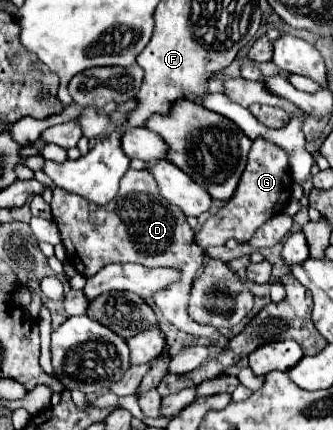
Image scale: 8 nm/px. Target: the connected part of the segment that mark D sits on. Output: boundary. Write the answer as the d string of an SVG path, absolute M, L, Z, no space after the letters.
M129 169L121 179L121 189L113 201L103 207L95 207L89 201L81 199L75 193L53 187L51 201L53 221L59 227L61 241L67 249L67 259L77 267L83 277L95 275L101 267L109 263L141 263L147 267L175 267L181 271L181 281L169 285L153 297L153 303L159 307L163 317L173 323L177 329L207 337L213 345L225 349L229 337L211 325L195 323L187 313L187 297L191 291L193 277L203 261L203 249L195 245L195 233L189 227L181 209L171 205L159 195L157 183L149 171Z

